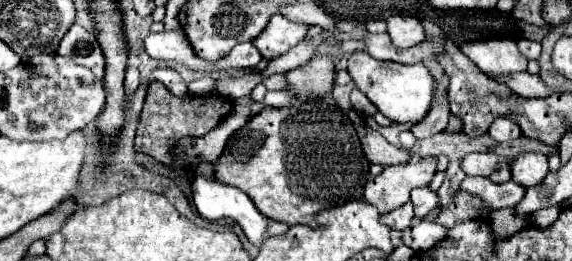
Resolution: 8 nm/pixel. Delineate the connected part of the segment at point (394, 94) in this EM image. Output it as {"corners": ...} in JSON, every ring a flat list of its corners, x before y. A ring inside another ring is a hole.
{"corners":[[354,52,348,58,348,74,356,82,356,86,374,102,374,106,392,122,416,124,430,110,430,102,434,94,434,76,422,62,418,64,380,62,370,58,370,54,366,52]]}

